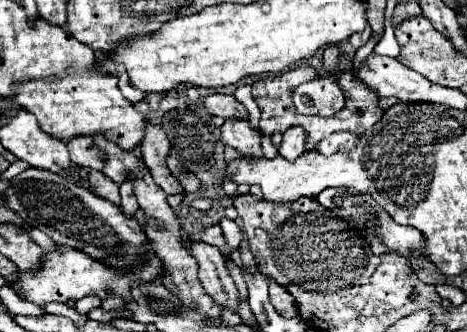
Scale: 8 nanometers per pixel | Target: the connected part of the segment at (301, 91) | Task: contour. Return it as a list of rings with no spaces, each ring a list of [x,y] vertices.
[[[329,46],[323,52],[323,68],[327,70],[325,76],[317,76],[305,84],[299,84],[293,90],[293,106],[301,114],[319,114],[319,116],[333,116],[345,104],[345,94],[337,84],[339,76],[339,56],[341,50],[337,46]]]

